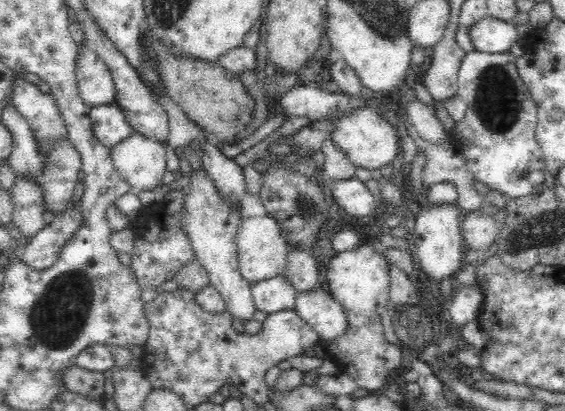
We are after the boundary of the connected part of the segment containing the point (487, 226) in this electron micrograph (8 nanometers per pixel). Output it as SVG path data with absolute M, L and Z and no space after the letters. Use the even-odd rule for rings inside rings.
M479 210L463 212L461 229L466 249L480 252L495 241L498 224L492 215L486 215Z

